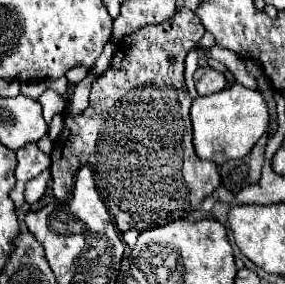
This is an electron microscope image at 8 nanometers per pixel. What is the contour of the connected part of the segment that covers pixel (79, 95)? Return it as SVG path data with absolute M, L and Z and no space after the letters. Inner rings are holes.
M90 70L90 72L88 72L88 76L86 76L82 82L78 82L76 92L74 92L72 102L68 104L66 112L82 112L82 110L86 110L86 106L88 106L88 94L90 94L90 86L92 86L92 82L94 82L94 80L96 80L96 74Z

